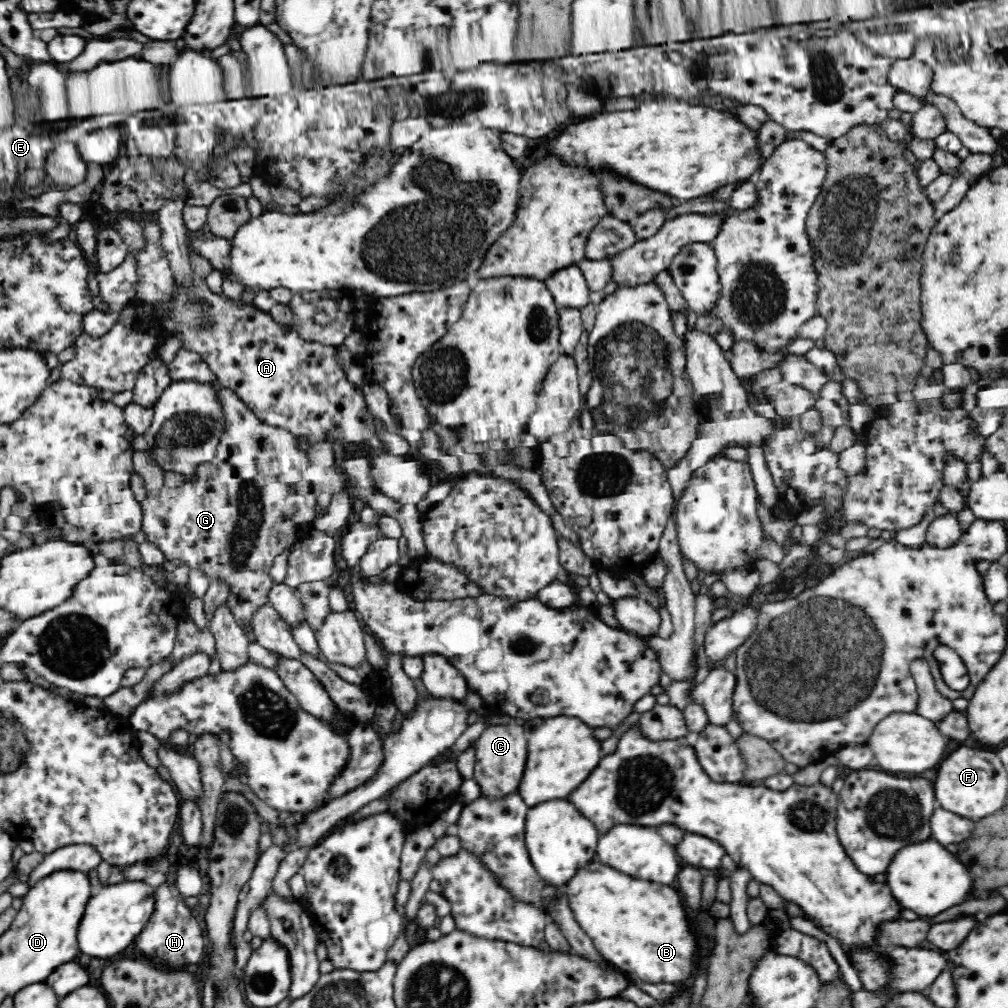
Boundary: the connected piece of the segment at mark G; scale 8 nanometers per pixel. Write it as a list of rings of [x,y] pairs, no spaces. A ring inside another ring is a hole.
[[[180,349],[173,362],[169,364],[168,368],[173,382],[194,381],[198,384],[210,385],[210,387],[215,390],[217,401],[219,402],[223,416],[223,433],[221,439],[218,441],[215,455],[209,460],[210,464],[215,466],[215,471],[212,467],[209,468],[203,465],[195,466],[188,470],[188,478],[194,482],[194,486],[196,486],[198,494],[176,494],[176,492],[172,492],[172,488],[162,485],[160,488],[150,490],[150,492],[148,492],[148,496],[146,495],[146,498],[140,501],[140,506],[142,509],[141,531],[145,540],[148,540],[148,542],[152,542],[152,544],[158,546],[158,548],[162,551],[165,560],[180,560],[188,568],[196,568],[200,570],[200,572],[202,572],[202,574],[204,574],[204,576],[206,576],[209,581],[214,580],[215,578],[215,580],[221,580],[224,584],[226,584],[226,586],[229,588],[229,593],[225,600],[225,606],[227,606],[230,614],[234,617],[235,623],[240,628],[245,630],[245,632],[250,632],[250,630],[253,630],[252,620],[254,620],[254,614],[256,614],[256,612],[258,612],[258,610],[260,610],[264,604],[269,602],[268,594],[270,590],[272,590],[274,582],[268,572],[270,572],[270,568],[272,564],[274,564],[276,556],[280,556],[280,554],[290,551],[294,544],[304,538],[305,529],[312,529],[311,524],[317,516],[314,508],[318,506],[318,496],[320,496],[320,494],[324,494],[324,492],[326,492],[326,494],[338,494],[338,492],[346,492],[351,501],[358,500],[358,502],[362,502],[362,504],[368,506],[368,508],[371,508],[376,513],[394,518],[401,526],[401,535],[407,540],[407,553],[409,556],[414,558],[428,553],[422,532],[423,514],[420,514],[418,511],[416,511],[416,504],[402,504],[392,500],[390,497],[384,496],[382,493],[379,493],[372,487],[356,486],[352,484],[347,474],[336,472],[334,466],[312,466],[312,463],[310,463],[310,454],[314,451],[300,449],[297,445],[297,437],[295,437],[291,432],[288,432],[286,429],[263,424],[261,420],[258,420],[258,417],[254,414],[254,412],[252,412],[250,408],[248,408],[246,404],[240,400],[240,397],[238,397],[238,395],[236,395],[232,389],[221,385],[221,382],[218,381],[218,378],[214,375],[214,372],[210,371],[210,367],[201,359],[199,354],[194,354],[194,352],[188,352],[187,350]]]

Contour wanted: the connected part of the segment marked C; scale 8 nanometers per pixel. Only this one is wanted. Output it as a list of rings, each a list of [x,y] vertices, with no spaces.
[[[515,724],[489,726],[476,740],[473,780],[480,787],[480,796],[486,800],[500,800],[519,793],[520,780],[526,768],[526,740],[522,736],[522,730],[522,726]]]

